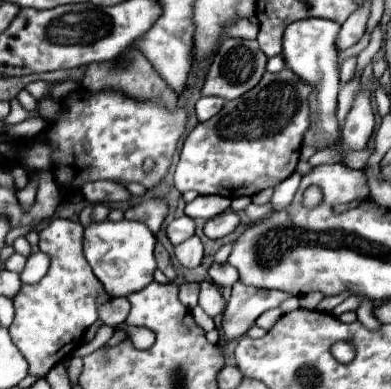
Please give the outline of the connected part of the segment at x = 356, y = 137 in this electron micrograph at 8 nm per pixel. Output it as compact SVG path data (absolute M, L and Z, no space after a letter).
M361 89L355 97L353 109L349 111L349 115L345 119L345 127L343 127L343 141L345 141L347 149L357 151L357 149L367 147L373 127L375 127L375 117L373 117L369 93Z

